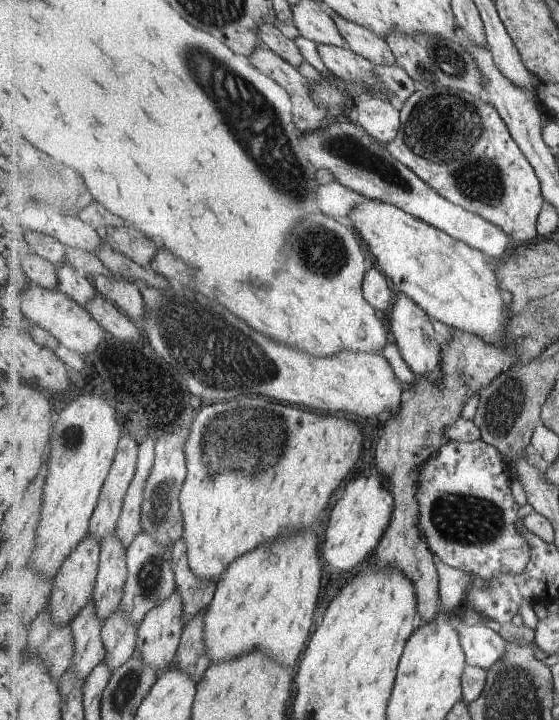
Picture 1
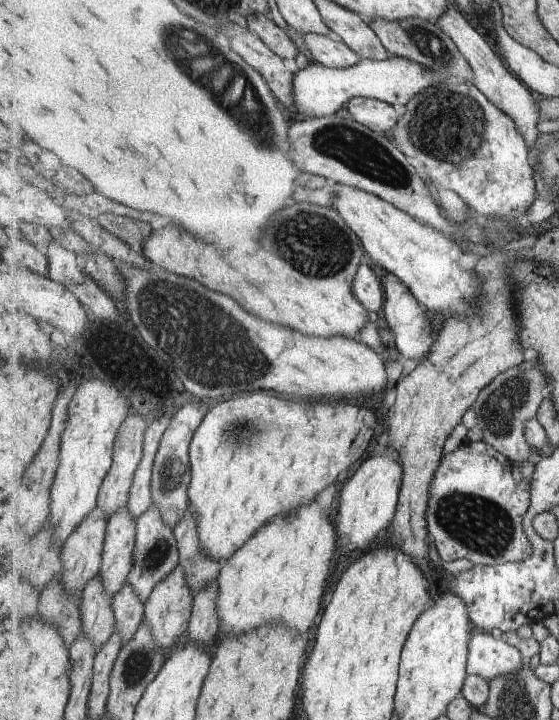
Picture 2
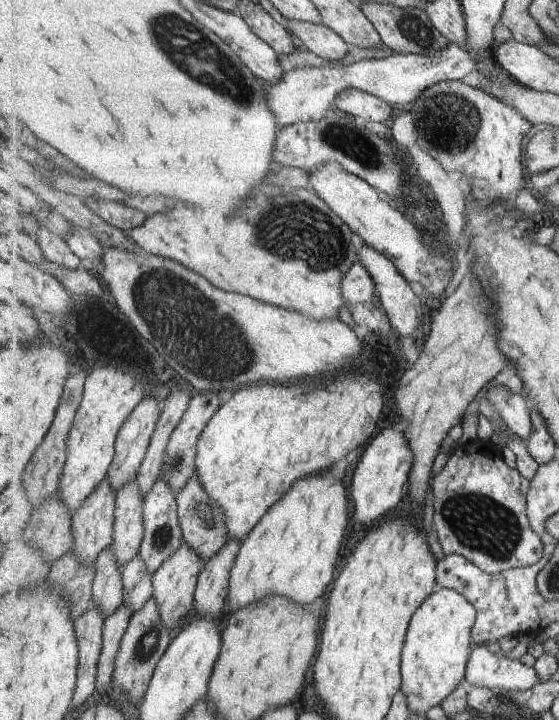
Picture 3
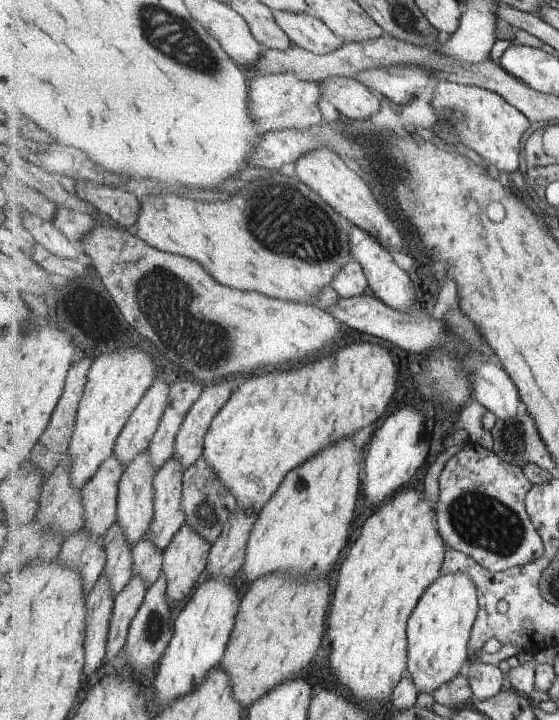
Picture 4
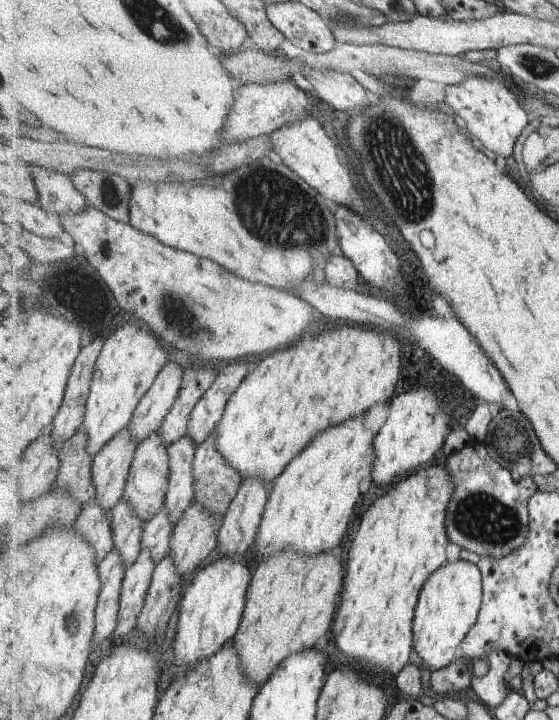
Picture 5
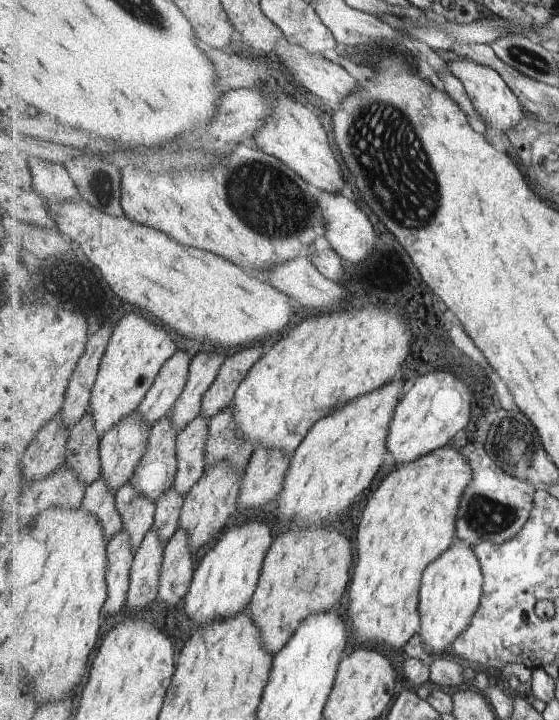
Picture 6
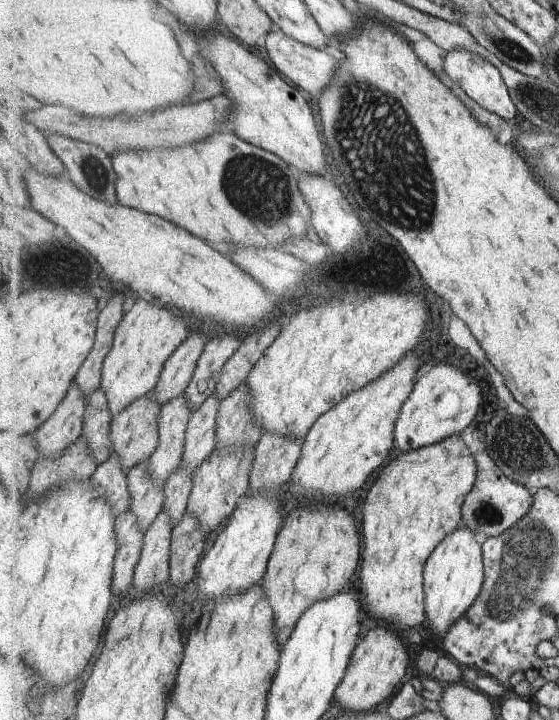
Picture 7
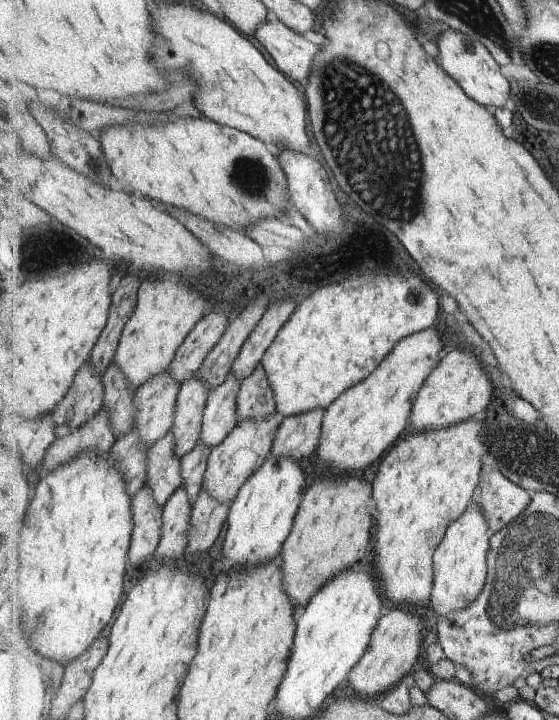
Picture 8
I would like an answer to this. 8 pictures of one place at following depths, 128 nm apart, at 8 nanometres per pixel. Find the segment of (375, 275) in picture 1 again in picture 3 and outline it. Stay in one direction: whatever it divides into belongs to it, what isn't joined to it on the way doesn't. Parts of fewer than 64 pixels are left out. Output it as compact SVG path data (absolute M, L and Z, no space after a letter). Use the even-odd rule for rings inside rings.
M360 260L348 270L347 276L341 282L341 292L351 309L353 306L365 304L365 302L377 303L375 282Z

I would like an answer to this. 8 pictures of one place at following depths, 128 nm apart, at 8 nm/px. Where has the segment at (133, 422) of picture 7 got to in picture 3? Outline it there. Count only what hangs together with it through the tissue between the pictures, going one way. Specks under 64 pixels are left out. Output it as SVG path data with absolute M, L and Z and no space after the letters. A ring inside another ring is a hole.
M106 477L74 514L76 541L72 550L79 556L81 564L94 564L112 544L117 493L116 487Z

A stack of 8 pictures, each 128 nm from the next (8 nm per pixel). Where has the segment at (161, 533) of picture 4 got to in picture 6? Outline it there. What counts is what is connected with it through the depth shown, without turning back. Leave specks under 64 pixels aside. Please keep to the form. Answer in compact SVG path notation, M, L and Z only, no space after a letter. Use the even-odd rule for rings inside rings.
M201 414L178 434L178 471L173 488L184 496L191 492L207 469L209 425L209 418Z

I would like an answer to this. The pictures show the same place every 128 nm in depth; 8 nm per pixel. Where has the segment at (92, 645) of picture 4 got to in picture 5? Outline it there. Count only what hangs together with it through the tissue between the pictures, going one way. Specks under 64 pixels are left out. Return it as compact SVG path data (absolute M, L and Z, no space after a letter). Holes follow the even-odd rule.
M113 548L99 563L101 594L96 610L96 631L93 649L99 649L107 638L113 639L121 612L121 592L125 584L127 566L123 564L117 548Z

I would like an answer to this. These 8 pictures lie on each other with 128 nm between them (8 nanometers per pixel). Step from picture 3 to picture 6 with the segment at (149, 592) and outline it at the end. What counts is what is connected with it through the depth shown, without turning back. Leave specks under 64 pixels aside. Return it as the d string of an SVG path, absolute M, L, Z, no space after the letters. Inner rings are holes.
M174 488L156 499L154 528L163 542L168 542L180 528L180 516L185 496Z

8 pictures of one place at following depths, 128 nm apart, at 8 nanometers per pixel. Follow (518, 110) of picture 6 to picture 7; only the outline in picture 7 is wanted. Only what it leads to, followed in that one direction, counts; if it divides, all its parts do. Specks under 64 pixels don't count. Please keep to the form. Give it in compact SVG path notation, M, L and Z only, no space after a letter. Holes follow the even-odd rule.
M453 50L445 56L444 68L446 74L455 85L459 86L470 98L488 111L492 111L502 119L519 120L515 102L507 90L507 84L501 76L501 70L489 62L487 58L481 58L481 54L475 54L471 50Z

